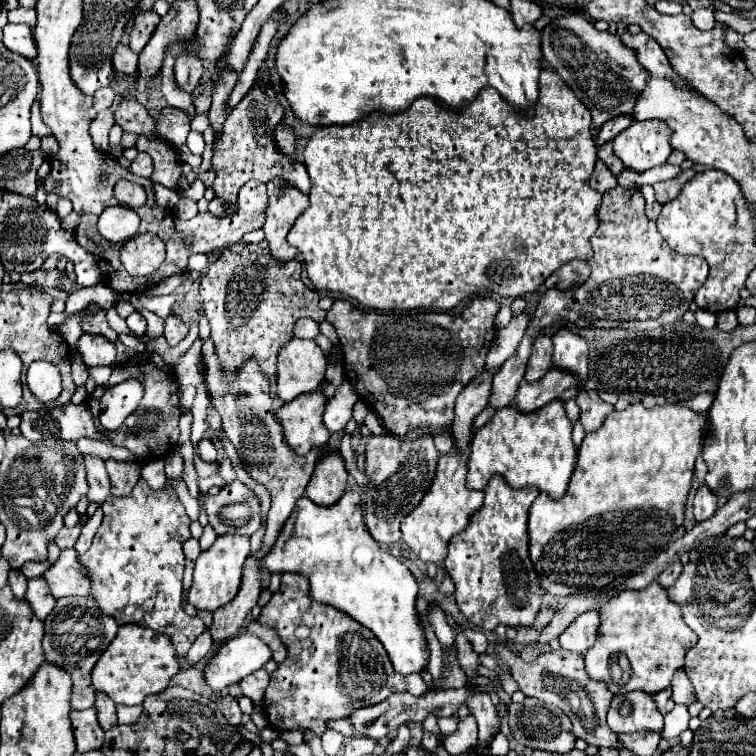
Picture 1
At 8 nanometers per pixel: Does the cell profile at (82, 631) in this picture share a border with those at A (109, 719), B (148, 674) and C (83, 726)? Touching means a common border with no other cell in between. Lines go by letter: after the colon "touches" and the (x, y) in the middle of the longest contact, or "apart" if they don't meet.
A: touches (95, 698)
B: touches (98, 659)
C: touches (82, 709)

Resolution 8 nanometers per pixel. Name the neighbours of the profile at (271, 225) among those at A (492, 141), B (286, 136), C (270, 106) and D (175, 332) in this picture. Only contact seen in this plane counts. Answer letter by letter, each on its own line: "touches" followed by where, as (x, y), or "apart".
A: touches (294, 224)
B: apart
C: touches (289, 185)
D: apart

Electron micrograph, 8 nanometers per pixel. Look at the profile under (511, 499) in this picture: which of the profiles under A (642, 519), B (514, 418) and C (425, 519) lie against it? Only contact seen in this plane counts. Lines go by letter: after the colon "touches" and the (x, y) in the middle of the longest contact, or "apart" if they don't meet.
A: touches (528, 545)
B: touches (509, 485)
C: touches (465, 529)

